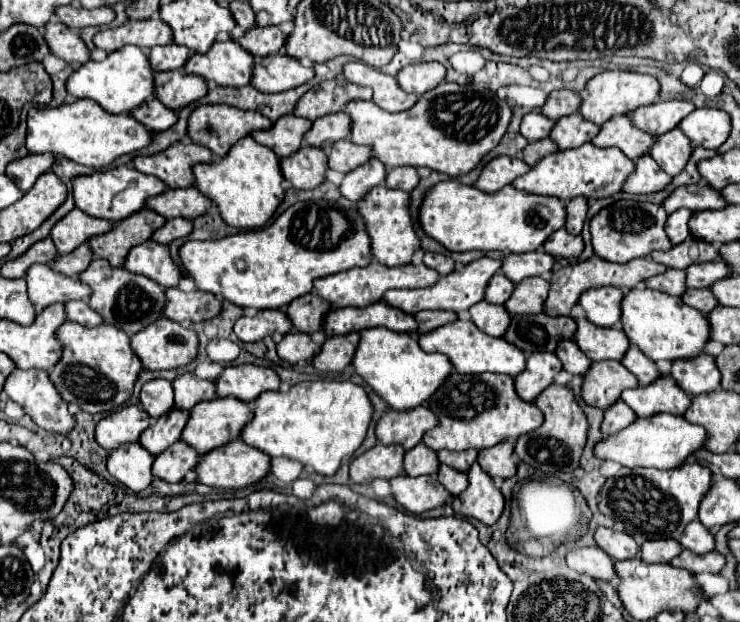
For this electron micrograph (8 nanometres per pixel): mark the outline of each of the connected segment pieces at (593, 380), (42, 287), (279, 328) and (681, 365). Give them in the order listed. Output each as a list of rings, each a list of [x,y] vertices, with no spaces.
[[[599,360],[591,362],[589,370],[583,374],[581,398],[589,406],[605,410],[609,408],[609,404],[619,400],[625,388],[635,388],[635,386],[639,386],[637,378],[629,370],[625,370],[619,362]]]
[[[33,264],[27,270],[25,280],[27,280],[29,300],[33,302],[37,312],[55,302],[89,298],[89,286],[81,284],[77,278],[51,270],[47,264]]]
[[[259,310],[255,316],[241,316],[235,322],[235,334],[243,342],[257,342],[265,336],[285,336],[293,330],[291,320],[281,310]]]
[[[701,352],[689,360],[673,360],[671,376],[689,396],[717,390],[721,378],[715,366],[715,358],[707,352]]]

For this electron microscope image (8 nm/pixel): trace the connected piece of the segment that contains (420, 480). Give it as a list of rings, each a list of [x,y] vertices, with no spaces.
[[[407,474],[395,476],[389,480],[393,498],[409,512],[421,514],[425,510],[433,510],[443,506],[449,498],[449,492],[437,482],[435,476],[417,476],[411,478]]]

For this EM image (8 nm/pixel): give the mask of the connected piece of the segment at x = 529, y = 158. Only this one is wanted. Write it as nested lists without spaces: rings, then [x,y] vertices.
[[[549,138],[537,140],[537,142],[531,142],[531,144],[527,144],[523,148],[523,162],[529,164],[529,166],[533,166],[539,160],[539,156],[553,154],[553,152],[557,152],[557,146]]]

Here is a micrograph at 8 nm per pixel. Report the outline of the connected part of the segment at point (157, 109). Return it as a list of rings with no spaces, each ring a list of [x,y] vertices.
[[[157,98],[147,100],[145,104],[133,108],[131,116],[135,120],[139,120],[141,124],[145,124],[153,132],[163,132],[177,122],[177,114],[173,110],[165,108]]]

